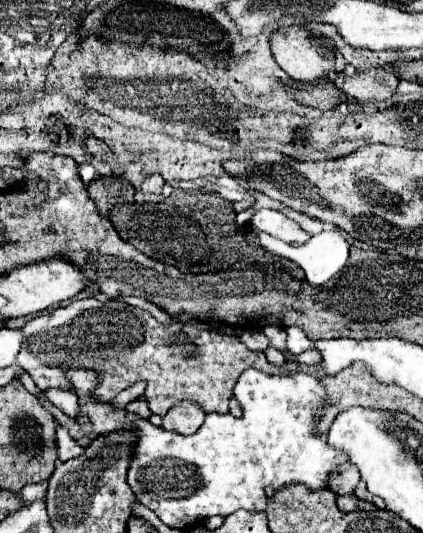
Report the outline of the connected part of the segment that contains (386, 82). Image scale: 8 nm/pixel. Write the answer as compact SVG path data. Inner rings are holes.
M369 68L365 72L355 72L353 76L327 76L329 80L333 80L333 84L343 90L347 96L359 100L359 102L385 102L391 100L397 92L399 86L399 78L383 68Z

